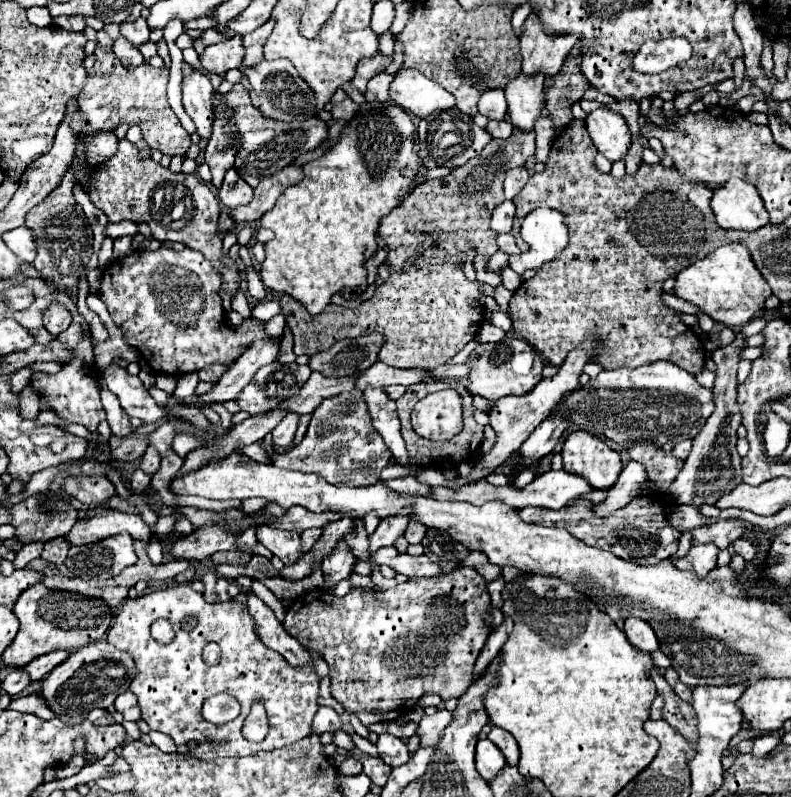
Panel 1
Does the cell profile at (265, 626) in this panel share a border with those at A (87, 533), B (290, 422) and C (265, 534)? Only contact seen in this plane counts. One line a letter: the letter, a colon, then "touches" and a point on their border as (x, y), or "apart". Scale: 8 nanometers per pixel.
A: apart
B: apart
C: apart

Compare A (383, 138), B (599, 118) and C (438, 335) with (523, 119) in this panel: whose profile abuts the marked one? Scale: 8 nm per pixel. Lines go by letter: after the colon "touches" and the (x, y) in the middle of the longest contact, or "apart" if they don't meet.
A: apart
B: apart
C: touches (522, 131)

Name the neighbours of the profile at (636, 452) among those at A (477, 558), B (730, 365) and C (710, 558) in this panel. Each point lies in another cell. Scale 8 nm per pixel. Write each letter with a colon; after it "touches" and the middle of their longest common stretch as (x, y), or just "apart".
A: apart
B: touches (675, 478)
C: apart

